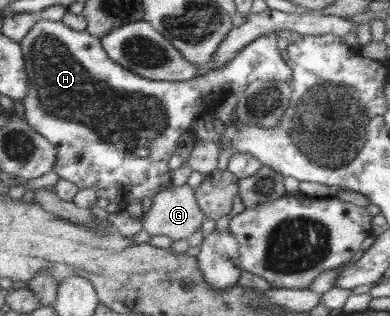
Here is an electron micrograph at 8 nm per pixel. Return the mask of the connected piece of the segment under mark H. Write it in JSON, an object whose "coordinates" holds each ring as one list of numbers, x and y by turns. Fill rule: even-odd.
{"coordinates":[[41,18,38,24,36,24,36,27,22,42,22,46,27,62,27,71,30,77,30,94,28,94,26,102,23,102,26,109,25,118,38,132,40,132,40,134,49,138,58,147,59,159,57,160,55,171,60,177,75,183,80,189,97,188,98,197,107,198,110,202,119,204,124,212,126,208,130,206,131,199,141,202,144,198,155,199,160,192,164,192,164,189,166,189,164,188,164,184,171,182,171,177,173,175,173,170,167,165,168,160,176,153,176,142,178,142,178,138,184,134,184,132,189,132,190,124,192,124,192,120,196,118,196,114,202,117,211,117,216,113,216,110,218,110,218,104,224,102,226,98,232,95,242,97,246,88,248,88,248,86,250,86,249,84,254,82,254,80,279,80,288,83,293,73,288,63,284,62,284,59,282,59,280,55,281,50,278,49,278,40,276,40,276,34,274,33,256,38,251,44,248,44,248,46,238,51,234,55,234,58,232,58,230,62,227,62,222,68,210,70,208,73,203,74,203,76,194,77,187,81,158,81,144,78,116,62,104,48,102,39,90,34,90,32,75,30,74,27,68,26,68,24,63,21,55,22]]}

